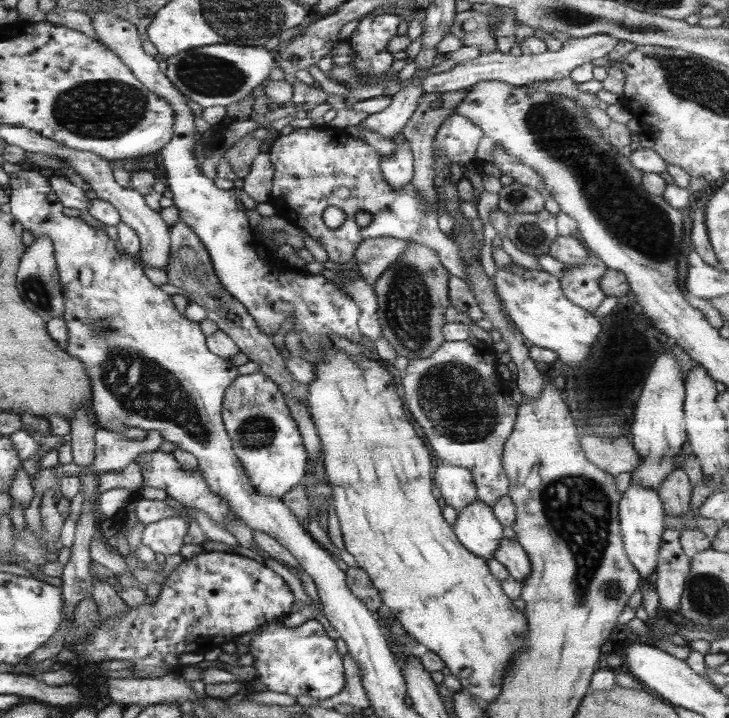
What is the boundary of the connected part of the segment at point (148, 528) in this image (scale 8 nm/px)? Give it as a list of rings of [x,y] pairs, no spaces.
[[[180,516],[172,518],[164,518],[153,524],[146,524],[144,532],[142,532],[142,544],[150,547],[154,553],[163,554],[166,558],[180,552],[182,544],[184,544],[184,536],[187,536],[188,522]]]

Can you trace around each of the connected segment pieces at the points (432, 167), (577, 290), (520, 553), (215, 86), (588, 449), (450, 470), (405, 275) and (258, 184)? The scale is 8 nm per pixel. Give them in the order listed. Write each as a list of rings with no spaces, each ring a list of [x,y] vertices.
[[[472,88],[448,93],[424,93],[414,114],[401,130],[404,133],[404,138],[412,147],[412,153],[414,153],[413,179],[411,183],[416,186],[416,189],[420,191],[421,197],[425,198],[425,202],[429,202],[429,204],[435,204],[435,202],[440,201],[435,189],[437,171],[436,159],[433,157],[433,144],[436,142],[438,129],[441,128],[441,124],[446,118],[455,113],[453,108],[470,91],[472,91]]]
[[[591,255],[580,264],[570,264],[560,280],[561,287],[574,303],[594,312],[607,296],[600,281],[608,270],[601,258]]]
[[[505,538],[501,542],[495,559],[508,569],[509,576],[514,580],[524,581],[532,573],[533,566],[530,563],[529,556],[521,544],[514,539]]]
[[[233,43],[200,46],[168,57],[165,76],[185,97],[202,108],[227,107],[232,102],[250,96],[256,87],[266,82],[276,63],[275,54],[264,47],[237,46]]]
[[[580,434],[581,446],[590,462],[614,477],[622,472],[632,472],[641,465],[643,458],[636,452],[630,437],[625,435],[609,439],[596,435]]]
[[[442,462],[433,472],[433,482],[437,484],[446,505],[458,512],[478,500],[472,471],[466,467]]]
[[[408,239],[408,248],[401,254],[398,261],[394,261],[390,268],[381,274],[379,280],[373,285],[377,298],[377,315],[382,327],[383,337],[392,345],[392,348],[406,356],[408,360],[418,360],[432,356],[445,341],[444,326],[447,323],[445,310],[452,304],[449,299],[449,271],[442,266],[437,251],[429,246]]]
[[[260,152],[251,164],[251,171],[243,178],[242,189],[255,201],[267,202],[273,187],[274,167],[269,152]]]

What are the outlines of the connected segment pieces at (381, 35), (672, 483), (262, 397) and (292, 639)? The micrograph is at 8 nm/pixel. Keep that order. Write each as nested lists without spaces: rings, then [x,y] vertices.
[[[390,12],[387,16],[365,17],[360,20],[356,30],[347,39],[348,45],[355,51],[350,64],[358,68],[358,74],[366,74],[370,78],[378,74],[389,73],[392,66],[392,54],[386,50],[390,38],[398,31],[400,17]]]
[[[677,468],[657,491],[664,504],[665,514],[672,517],[684,517],[690,506],[692,486],[686,472]]]
[[[262,371],[252,374],[238,375],[233,384],[226,389],[224,396],[223,418],[225,429],[233,439],[233,449],[237,458],[244,463],[245,470],[250,476],[250,483],[254,484],[260,495],[268,497],[283,497],[288,491],[300,484],[308,474],[309,453],[305,449],[304,436],[300,427],[285,401],[285,395],[278,383]]]
[[[320,618],[309,619],[296,628],[288,628],[282,619],[262,625],[261,628],[247,646],[253,656],[255,678],[265,684],[267,690],[295,697],[306,694],[324,700],[344,689],[342,658],[332,636],[326,636]]]

